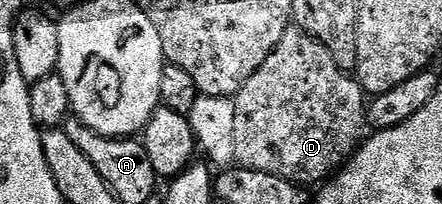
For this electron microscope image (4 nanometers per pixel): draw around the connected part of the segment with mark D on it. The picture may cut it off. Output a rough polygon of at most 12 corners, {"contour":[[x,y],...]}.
{"contour":[[287,29],[235,102],[235,164],[318,185],[365,136],[365,93]]}

